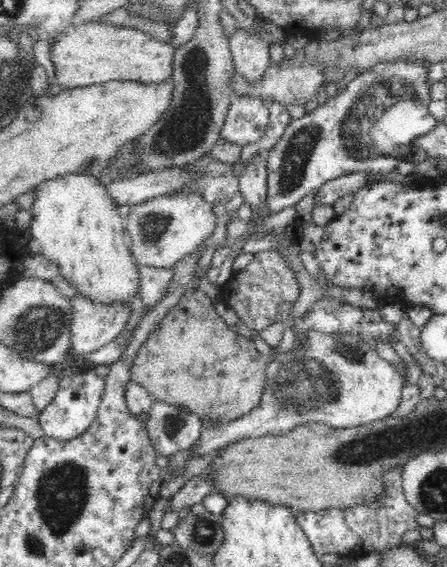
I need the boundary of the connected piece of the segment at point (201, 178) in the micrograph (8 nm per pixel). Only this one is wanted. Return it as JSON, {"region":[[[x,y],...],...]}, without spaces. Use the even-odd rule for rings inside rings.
{"region":[[[211,155],[201,157],[195,163],[177,167],[183,173],[189,173],[189,182],[181,186],[181,190],[171,190],[169,195],[197,193],[211,205],[229,202],[231,196],[240,191],[240,178],[236,172],[239,163],[223,163]]]}

